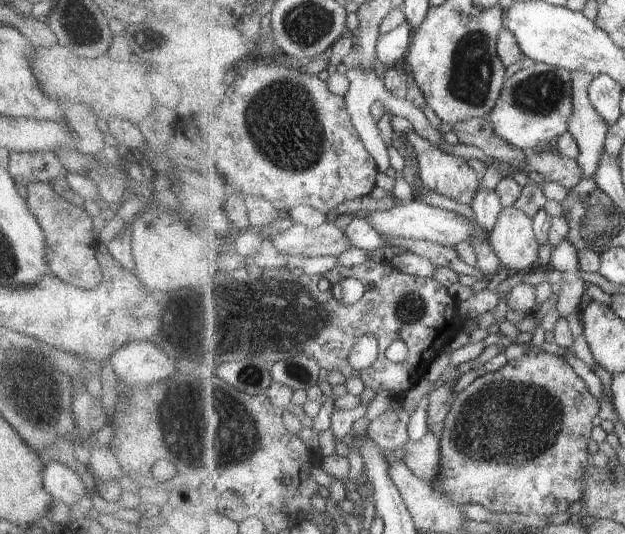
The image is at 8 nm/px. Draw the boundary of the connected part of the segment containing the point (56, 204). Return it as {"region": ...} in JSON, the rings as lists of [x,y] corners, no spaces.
{"region":[[[28,183],[25,187],[26,208],[43,232],[48,272],[78,288],[94,288],[100,282],[101,269],[95,252],[98,232],[92,228],[92,219],[86,215],[83,207],[74,206],[60,198],[48,183]]]}

